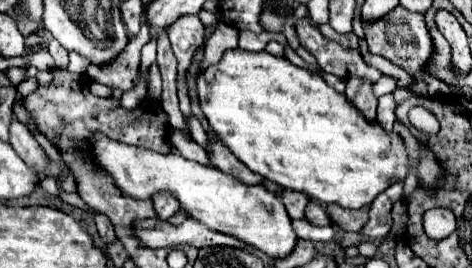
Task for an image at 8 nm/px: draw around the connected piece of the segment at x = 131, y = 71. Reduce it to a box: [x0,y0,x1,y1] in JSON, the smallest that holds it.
[86,26,149,92]

